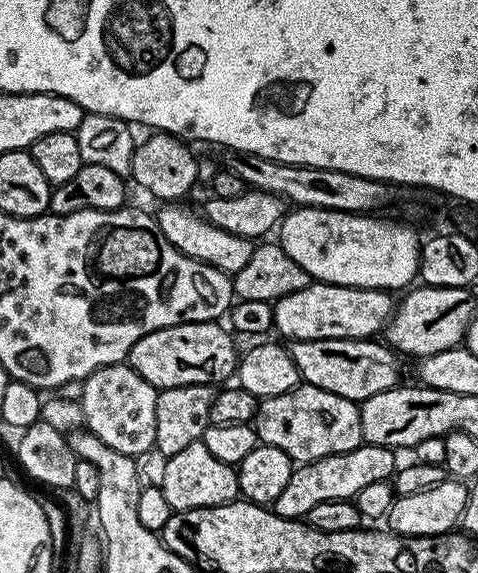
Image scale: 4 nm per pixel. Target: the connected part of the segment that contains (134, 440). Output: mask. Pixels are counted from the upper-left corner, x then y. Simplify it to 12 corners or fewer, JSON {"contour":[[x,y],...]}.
{"contour":[[128,363],[81,386],[88,431],[141,458],[155,448],[158,389]]}

